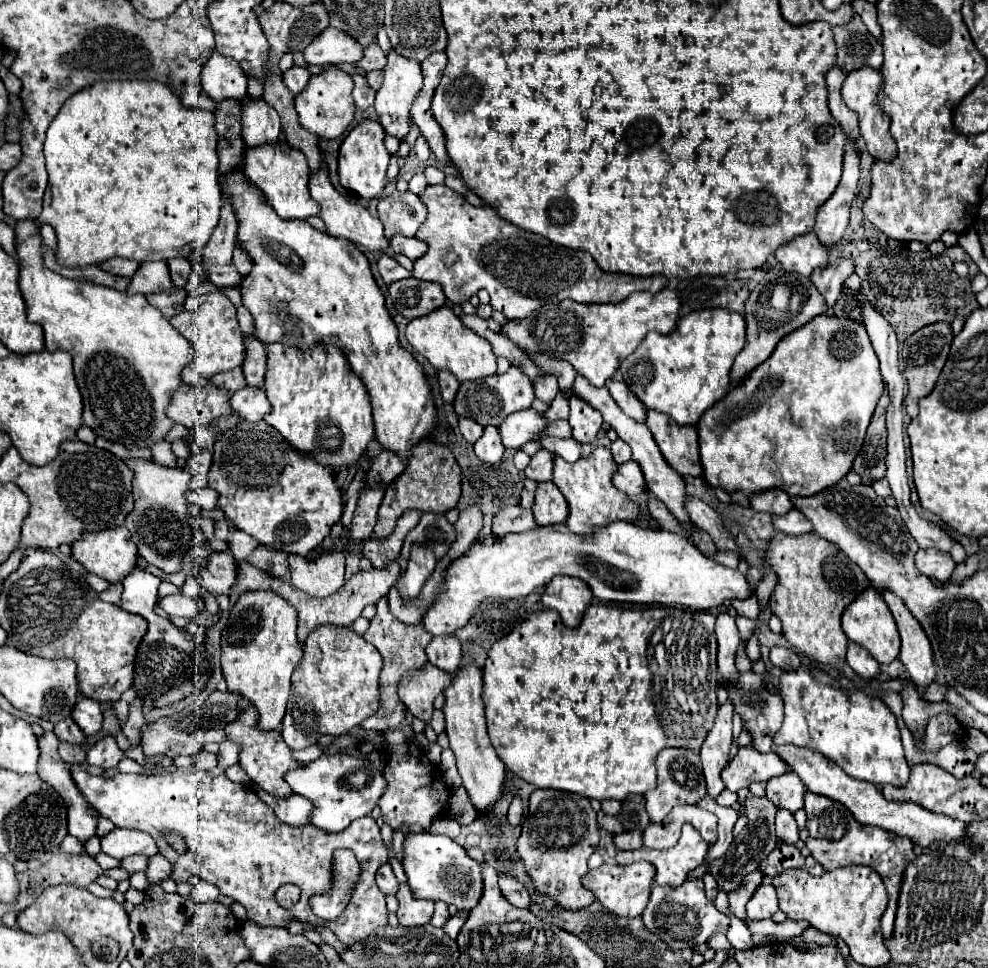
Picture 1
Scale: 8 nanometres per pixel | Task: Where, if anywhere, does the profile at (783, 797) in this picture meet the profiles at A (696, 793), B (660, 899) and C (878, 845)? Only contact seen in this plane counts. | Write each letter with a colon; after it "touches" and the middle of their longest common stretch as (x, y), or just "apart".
A: apart
B: apart
C: touches (803, 799)

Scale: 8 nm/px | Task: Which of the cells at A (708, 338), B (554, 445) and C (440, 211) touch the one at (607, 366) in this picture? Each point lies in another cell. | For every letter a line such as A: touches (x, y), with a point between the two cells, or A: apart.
A: touches (644, 338)
B: apart
C: touches (587, 303)

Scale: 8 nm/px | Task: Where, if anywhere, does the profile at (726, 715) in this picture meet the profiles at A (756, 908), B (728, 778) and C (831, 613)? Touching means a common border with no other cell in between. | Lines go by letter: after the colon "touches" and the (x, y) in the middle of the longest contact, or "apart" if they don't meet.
A: apart
B: touches (721, 778)
C: apart

